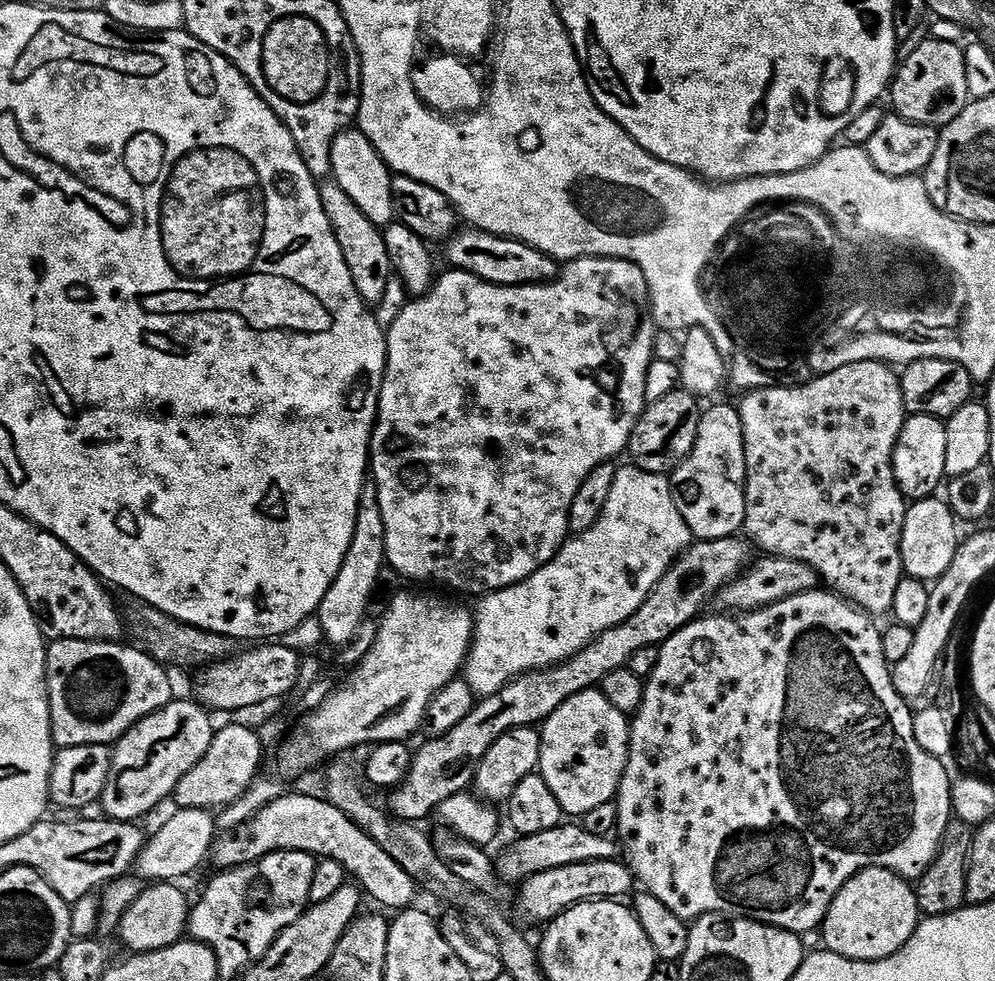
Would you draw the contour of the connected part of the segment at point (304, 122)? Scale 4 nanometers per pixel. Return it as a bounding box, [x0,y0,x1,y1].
[249,70,355,180]

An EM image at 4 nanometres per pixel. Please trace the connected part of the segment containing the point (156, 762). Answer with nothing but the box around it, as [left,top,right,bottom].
[102,732,198,821]

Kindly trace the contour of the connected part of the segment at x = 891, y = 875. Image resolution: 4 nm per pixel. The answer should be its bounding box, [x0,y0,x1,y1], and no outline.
[823,868,922,960]

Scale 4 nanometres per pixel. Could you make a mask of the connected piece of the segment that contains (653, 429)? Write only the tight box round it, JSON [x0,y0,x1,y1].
[627,390,702,473]

